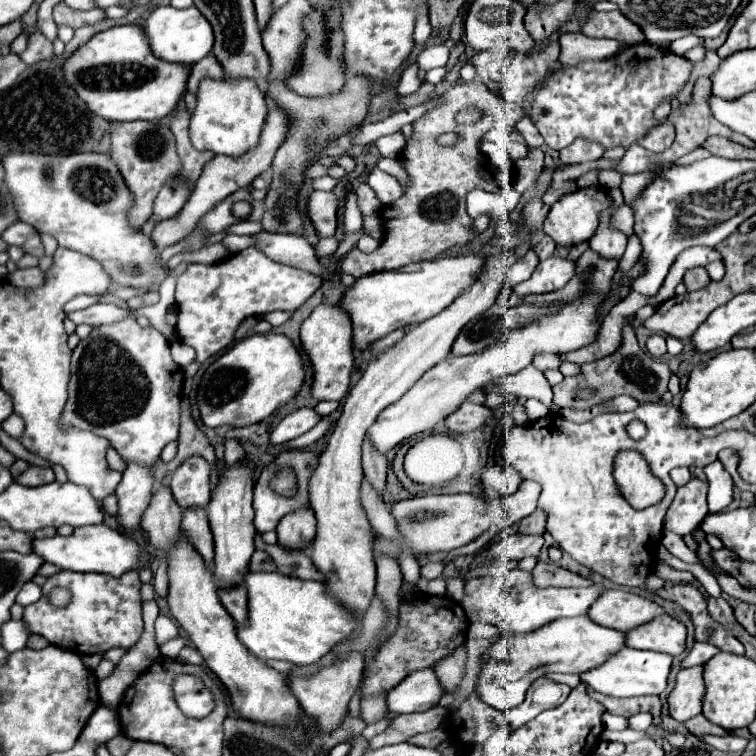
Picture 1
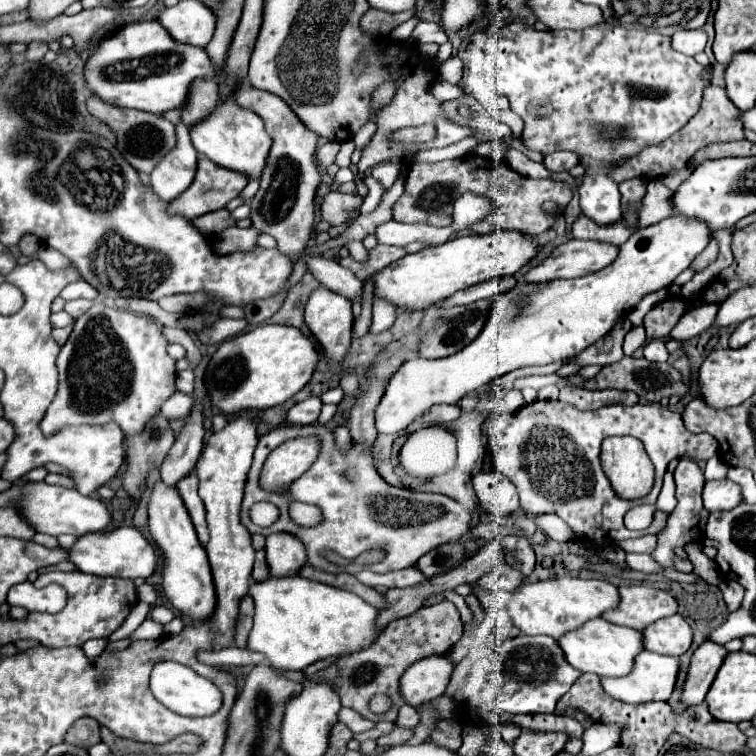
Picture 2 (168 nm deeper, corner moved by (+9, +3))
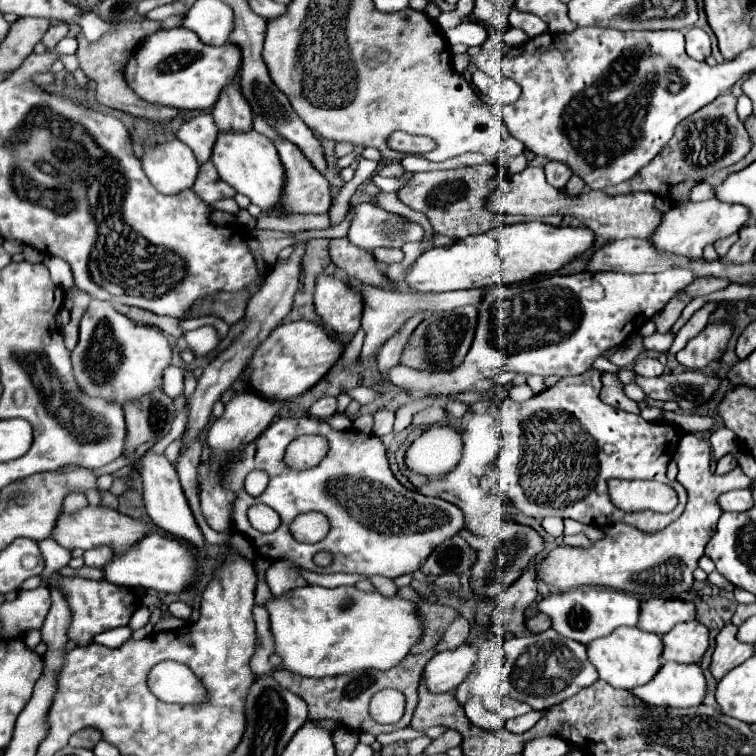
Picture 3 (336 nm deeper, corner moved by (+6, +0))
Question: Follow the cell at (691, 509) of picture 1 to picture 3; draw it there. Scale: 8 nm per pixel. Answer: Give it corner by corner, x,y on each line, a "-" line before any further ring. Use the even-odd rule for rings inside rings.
694,434
680,436
674,460
678,464
676,480
688,492
686,510
678,520
654,534
640,532
630,524
618,522
600,528
604,538
592,542
588,548
566,544
556,546
538,562
538,580
562,592
578,586
606,586
644,596
678,596
690,590
694,584
692,574
698,568
698,560
704,556
704,548
716,532
716,522
720,518
718,496
734,488
748,488
752,480
740,468
728,472
726,476
714,474
710,470
710,444
696,438

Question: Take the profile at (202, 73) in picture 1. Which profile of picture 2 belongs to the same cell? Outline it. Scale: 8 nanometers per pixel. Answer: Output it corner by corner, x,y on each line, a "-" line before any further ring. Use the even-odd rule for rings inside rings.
195,79
191,83
187,101
183,103
183,123
185,125
193,125
195,121
201,121
201,117
205,117
205,113
211,113
211,109
217,105
217,101
221,99
221,85
217,79

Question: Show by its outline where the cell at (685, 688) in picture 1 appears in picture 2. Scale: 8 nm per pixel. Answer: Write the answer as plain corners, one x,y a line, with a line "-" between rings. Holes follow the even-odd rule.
705,641
695,649
681,689
681,703
685,707
693,707
705,701
705,693
709,691
725,655
727,655
727,649
711,641

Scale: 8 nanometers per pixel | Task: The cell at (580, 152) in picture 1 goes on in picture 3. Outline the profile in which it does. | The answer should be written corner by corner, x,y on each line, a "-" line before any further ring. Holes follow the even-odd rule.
550,160
550,162
544,164
544,174
546,174
546,182
550,186
554,186
556,190
560,190
560,192
564,190
568,178
572,176
570,168
566,168
566,164
556,162
556,160

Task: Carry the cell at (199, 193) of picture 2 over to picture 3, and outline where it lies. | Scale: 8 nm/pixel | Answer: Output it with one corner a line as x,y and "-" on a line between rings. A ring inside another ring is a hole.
206,162
200,168
198,178
194,182
194,190
198,190
198,196
202,196
202,200
210,206
220,198
232,198
236,194
236,190
218,176
212,162

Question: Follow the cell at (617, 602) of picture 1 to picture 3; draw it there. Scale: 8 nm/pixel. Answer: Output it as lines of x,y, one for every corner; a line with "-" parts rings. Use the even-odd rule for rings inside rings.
652,596
642,602
642,616
638,628
664,636
680,622
690,622
696,618
696,606
678,598

